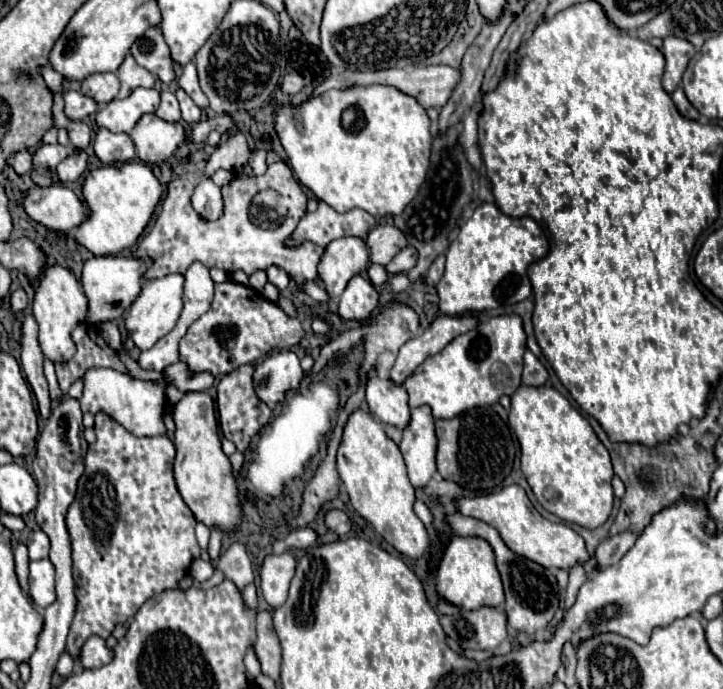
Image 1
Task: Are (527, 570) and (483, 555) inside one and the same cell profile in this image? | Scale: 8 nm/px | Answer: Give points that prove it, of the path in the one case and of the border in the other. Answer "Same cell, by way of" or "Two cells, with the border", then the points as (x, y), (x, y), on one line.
Two cells, with the border (452, 535), (481, 537), (481, 539), (485, 539), (491, 545), (504, 587), (505, 602), (503, 607)

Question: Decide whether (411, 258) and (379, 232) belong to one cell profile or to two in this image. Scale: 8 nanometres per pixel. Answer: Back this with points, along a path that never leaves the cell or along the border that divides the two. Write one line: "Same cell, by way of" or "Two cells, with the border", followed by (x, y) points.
Two cells, with the border (386, 266), (408, 244)

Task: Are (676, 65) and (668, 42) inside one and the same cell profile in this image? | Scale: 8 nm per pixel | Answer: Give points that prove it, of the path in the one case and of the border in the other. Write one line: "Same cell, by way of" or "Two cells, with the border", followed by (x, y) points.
Same cell, by way of (668, 55)

